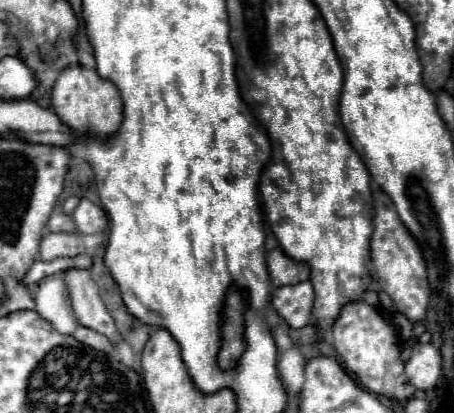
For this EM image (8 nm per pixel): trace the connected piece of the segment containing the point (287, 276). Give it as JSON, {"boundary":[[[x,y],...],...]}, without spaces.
{"boundary":[[[280,247],[272,249],[268,253],[268,271],[270,271],[270,279],[276,287],[282,285],[296,285],[308,279],[310,269],[304,263],[296,263],[292,259],[288,259]]]}

